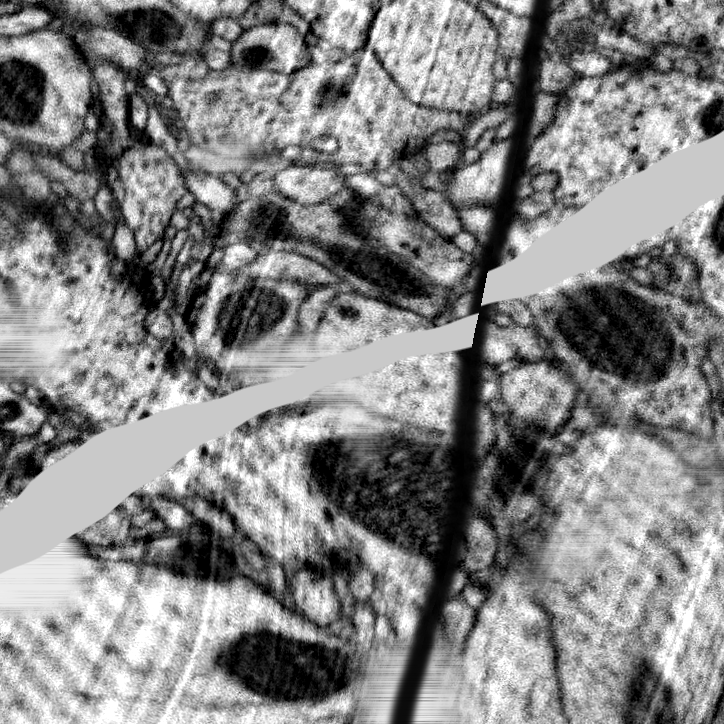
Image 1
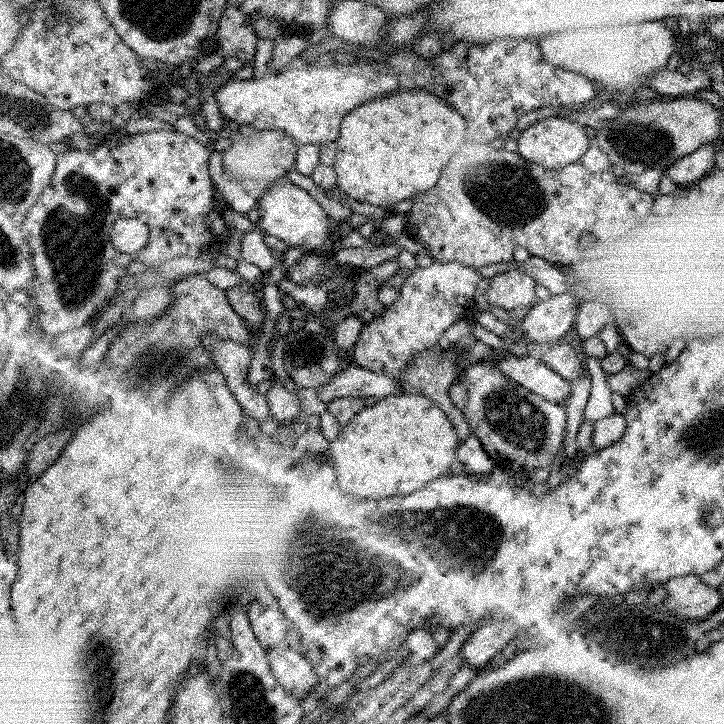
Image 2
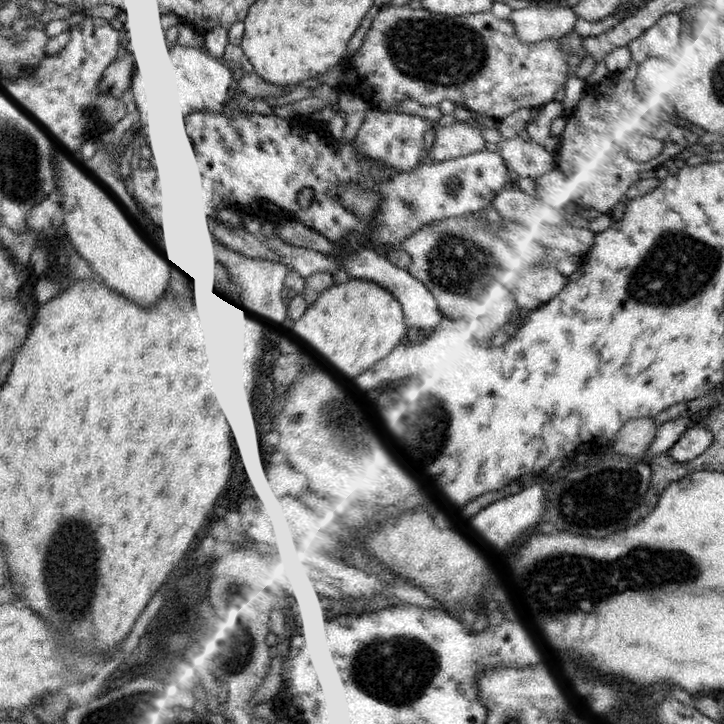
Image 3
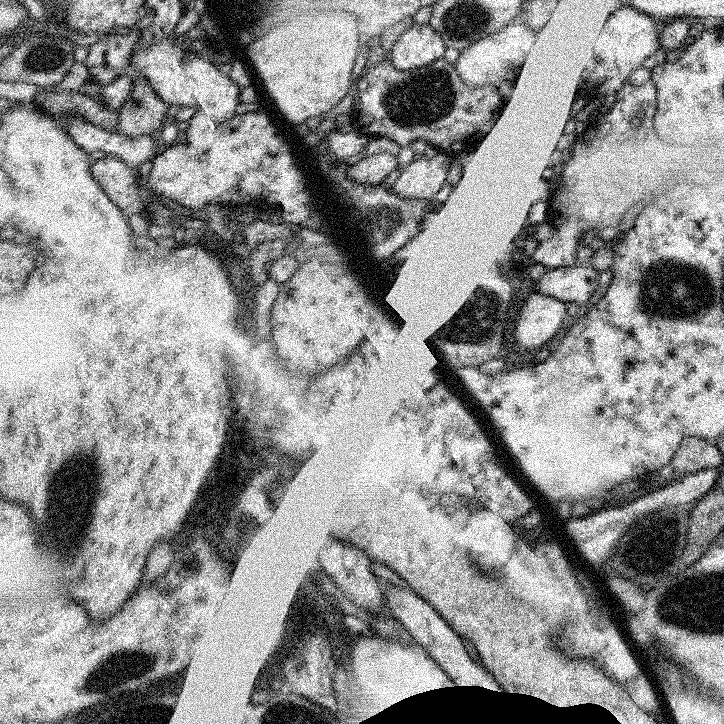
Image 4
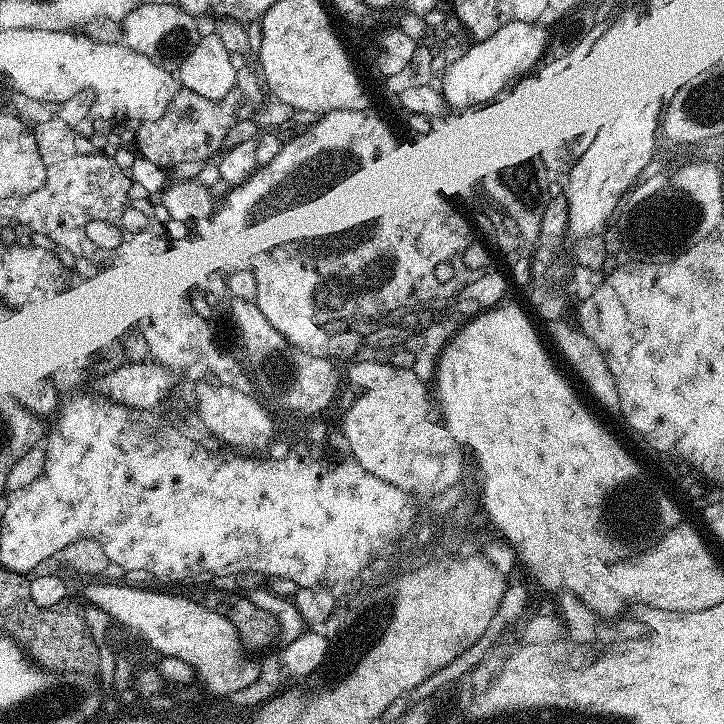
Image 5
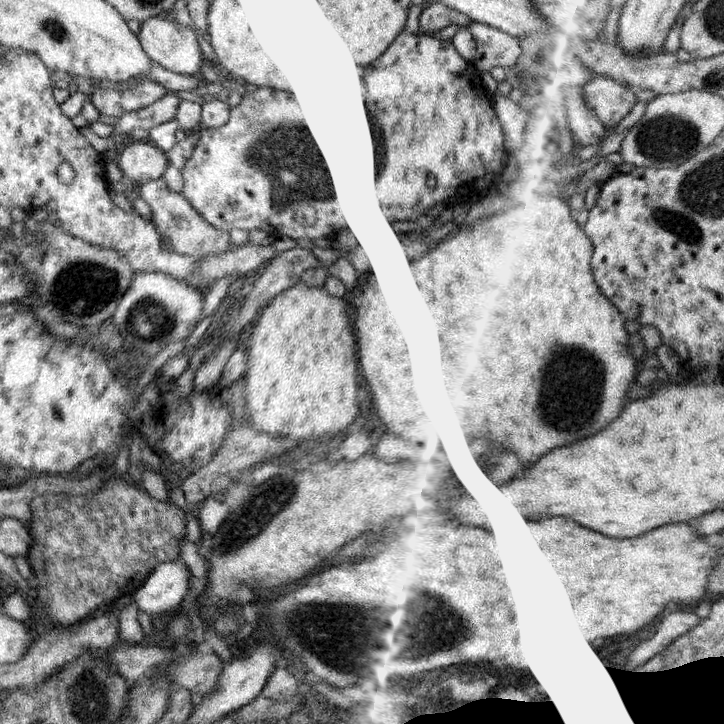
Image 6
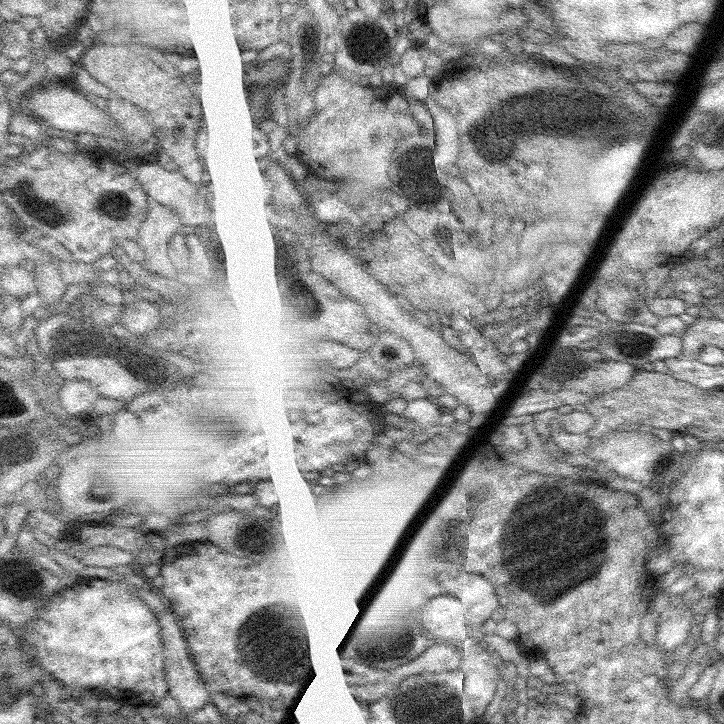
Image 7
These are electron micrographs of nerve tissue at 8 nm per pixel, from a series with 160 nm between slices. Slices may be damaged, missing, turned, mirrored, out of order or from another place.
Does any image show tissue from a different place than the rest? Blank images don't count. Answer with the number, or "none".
7

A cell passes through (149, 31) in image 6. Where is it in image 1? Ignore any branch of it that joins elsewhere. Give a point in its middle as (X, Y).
(271, 48)

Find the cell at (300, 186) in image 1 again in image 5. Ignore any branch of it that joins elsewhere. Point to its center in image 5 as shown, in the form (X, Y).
(189, 201)

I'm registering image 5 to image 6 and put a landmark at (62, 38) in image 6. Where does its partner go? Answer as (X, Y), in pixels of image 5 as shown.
(112, 90)

